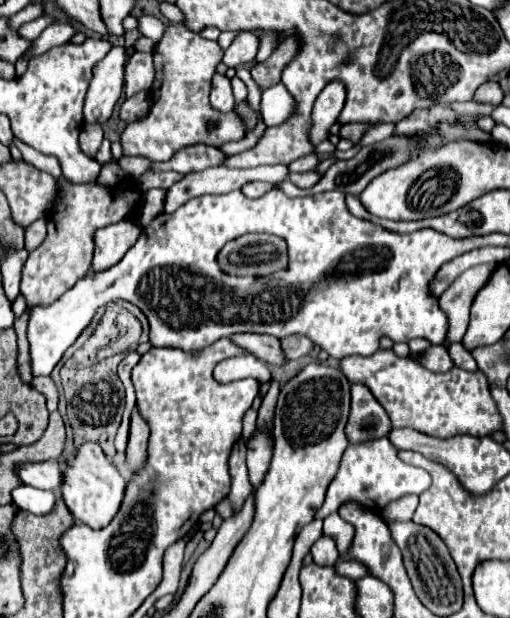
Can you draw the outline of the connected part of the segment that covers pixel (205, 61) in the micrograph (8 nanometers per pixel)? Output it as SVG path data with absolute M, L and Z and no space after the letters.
M171 24L165 38L157 42L155 52L155 82L151 86L153 108L145 120L129 124L121 134L123 156L145 156L153 162L171 160L181 148L207 144L221 148L225 142L241 140L245 136L245 122L241 116L221 114L213 110L209 101L211 80L223 58L217 42L205 40L187 30L183 24Z

